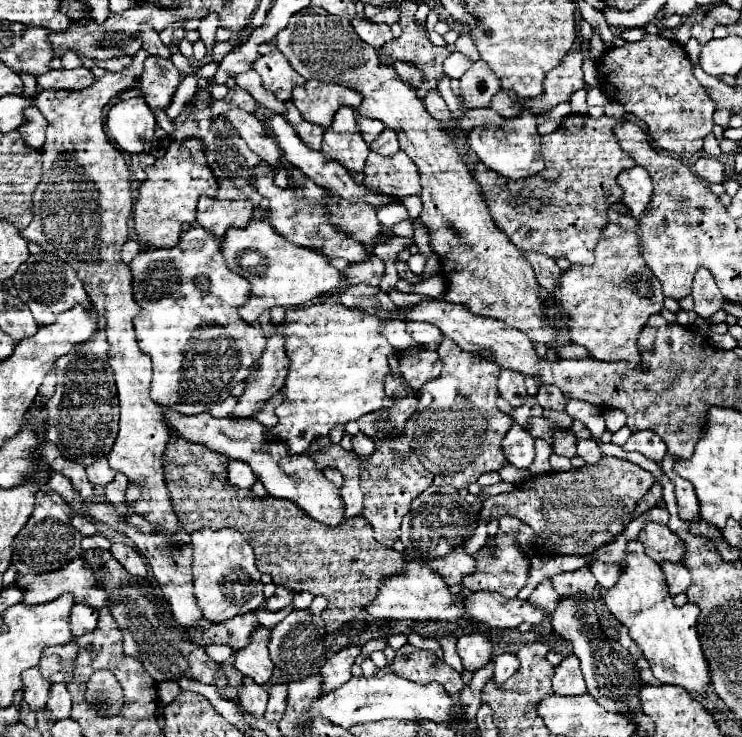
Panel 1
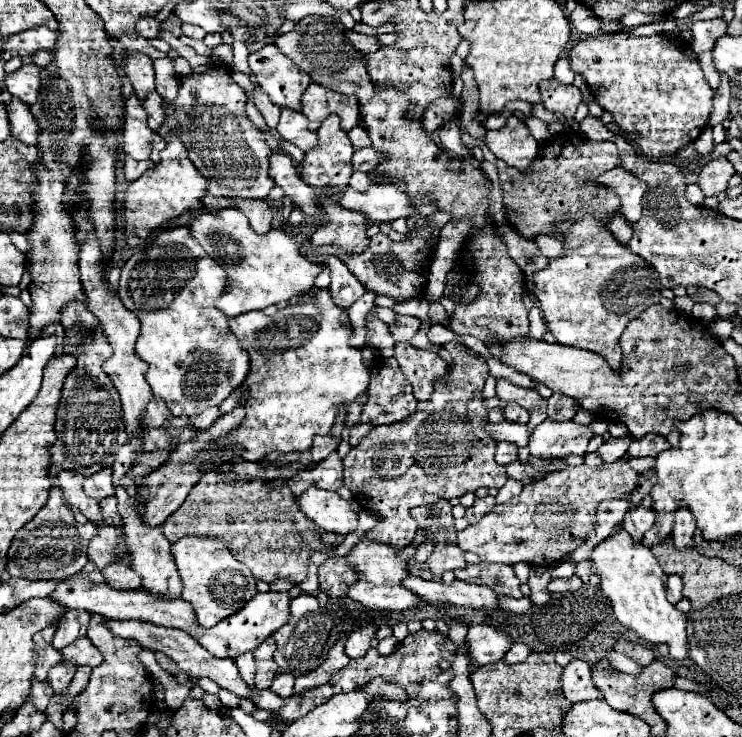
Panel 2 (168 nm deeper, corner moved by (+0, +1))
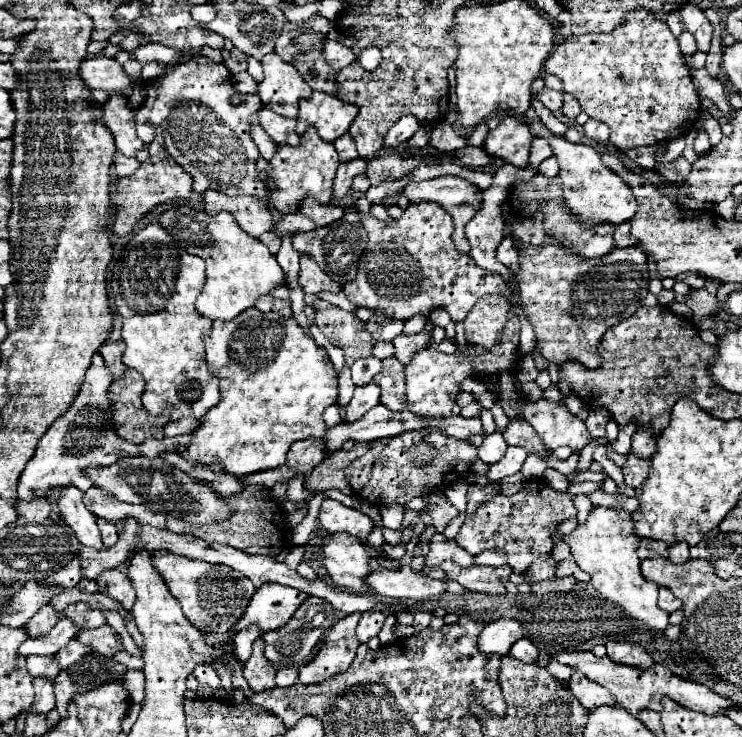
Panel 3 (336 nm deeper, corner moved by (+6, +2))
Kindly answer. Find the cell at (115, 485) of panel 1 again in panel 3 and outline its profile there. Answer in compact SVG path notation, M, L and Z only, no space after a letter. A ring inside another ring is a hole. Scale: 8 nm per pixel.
M99 517L99 519L97 519L97 525L99 525L101 537L103 537L103 545L105 545L105 547L111 547L111 545L117 541L117 527L115 527L115 523Z

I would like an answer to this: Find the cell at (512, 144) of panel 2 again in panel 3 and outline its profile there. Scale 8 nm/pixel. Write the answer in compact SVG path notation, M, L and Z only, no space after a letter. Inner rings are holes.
M505 115L499 125L489 131L483 149L495 159L513 163L515 167L527 167L531 139L533 137L523 121Z

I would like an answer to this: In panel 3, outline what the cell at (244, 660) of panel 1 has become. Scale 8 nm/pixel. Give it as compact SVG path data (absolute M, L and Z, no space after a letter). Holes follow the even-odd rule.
M261 637L255 639L253 653L249 661L243 665L243 675L249 687L253 687L253 691L265 691L275 687L275 667L269 665L269 661L263 655L263 649L265 649L265 641Z

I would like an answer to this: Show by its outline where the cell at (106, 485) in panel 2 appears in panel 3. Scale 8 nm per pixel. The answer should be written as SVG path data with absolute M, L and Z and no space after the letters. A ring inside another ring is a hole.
M95 485L85 491L83 503L97 517L105 517L105 519L113 519L113 521L119 521L123 517L135 517L135 519L141 519L143 525L153 525L153 527L165 529L165 515L163 513L153 513L147 505L123 503L109 491L95 487Z

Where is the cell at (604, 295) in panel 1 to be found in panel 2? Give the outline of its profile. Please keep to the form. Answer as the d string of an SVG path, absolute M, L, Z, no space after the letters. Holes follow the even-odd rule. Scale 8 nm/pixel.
M591 214L571 224L563 234L563 240L563 256L551 258L547 266L533 276L533 294L539 300L547 328L557 338L557 344L591 350L603 356L607 364L619 372L621 332L633 318L661 298L657 272L647 260L619 244L611 230Z

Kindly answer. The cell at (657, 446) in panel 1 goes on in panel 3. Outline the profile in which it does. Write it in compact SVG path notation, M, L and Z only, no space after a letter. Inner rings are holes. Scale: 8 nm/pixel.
M637 431L633 435L633 445L631 451L639 455L641 459L649 459L657 451L657 437L651 435L649 431Z

